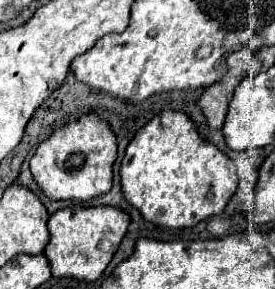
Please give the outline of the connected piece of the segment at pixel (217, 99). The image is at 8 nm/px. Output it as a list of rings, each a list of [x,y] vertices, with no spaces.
[[[229,55],[229,71],[227,75],[207,87],[207,91],[201,95],[199,105],[207,117],[207,123],[211,129],[221,129],[225,123],[225,115],[229,109],[229,101],[235,93],[235,87],[243,81],[243,69],[239,65],[239,55]]]

